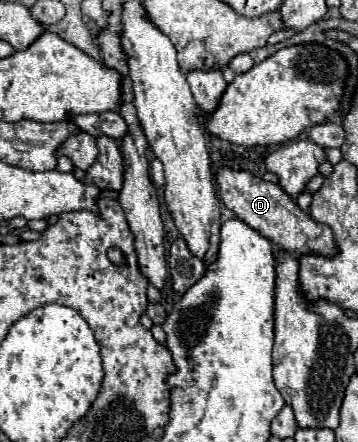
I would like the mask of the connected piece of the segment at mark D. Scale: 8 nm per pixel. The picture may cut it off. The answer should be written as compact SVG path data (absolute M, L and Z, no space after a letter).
M222 167L216 173L216 185L218 185L216 195L220 195L220 201L230 211L234 211L236 217L246 221L250 227L254 227L258 233L268 237L272 243L284 247L286 251L290 251L290 253L296 251L298 255L314 251L314 253L320 253L326 257L336 253L336 245L334 245L334 237L332 237L330 227L316 223L276 183L268 183L262 177L252 175L250 171L234 171L230 167Z

